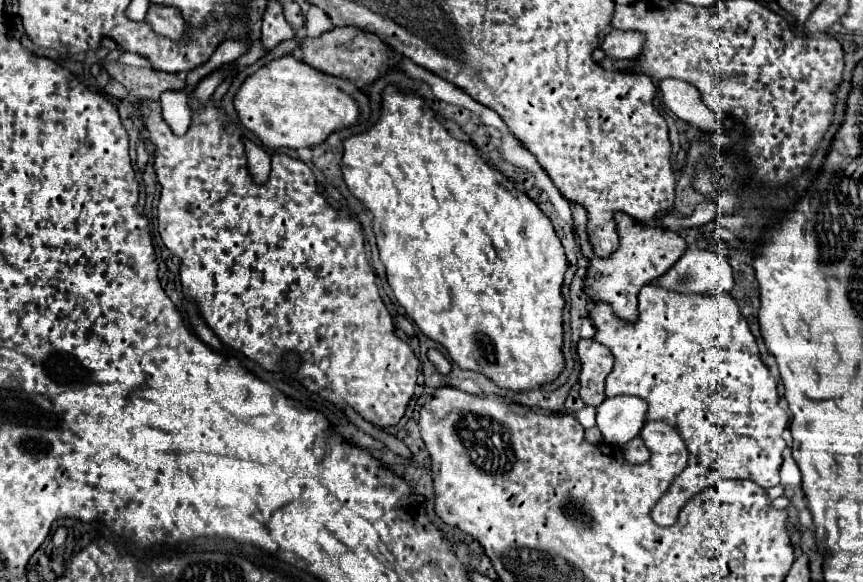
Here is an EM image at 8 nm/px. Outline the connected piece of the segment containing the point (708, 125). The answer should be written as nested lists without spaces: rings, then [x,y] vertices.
[[[664,79],[660,81],[660,91],[664,97],[664,105],[680,119],[692,123],[702,131],[718,131],[723,124],[719,118],[708,111],[708,107],[698,101],[698,89],[680,79]]]

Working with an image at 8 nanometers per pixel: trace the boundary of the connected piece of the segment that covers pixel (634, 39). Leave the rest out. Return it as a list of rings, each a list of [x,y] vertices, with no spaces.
[[[612,29],[606,35],[602,49],[612,59],[634,59],[640,55],[642,45],[644,45],[644,37],[640,37],[640,33]]]

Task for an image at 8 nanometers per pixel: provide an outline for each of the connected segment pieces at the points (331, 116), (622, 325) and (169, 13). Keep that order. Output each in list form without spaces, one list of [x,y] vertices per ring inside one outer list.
[[[284,55],[280,59],[274,59],[260,67],[254,75],[246,77],[246,81],[240,85],[236,97],[234,97],[234,109],[238,111],[240,123],[258,135],[258,139],[268,149],[300,149],[300,147],[312,147],[322,143],[332,131],[338,131],[342,127],[354,125],[360,115],[362,105],[362,91],[348,79],[340,79],[334,75],[326,75],[322,71],[316,71],[314,67],[306,65],[304,61],[296,59],[294,55]]]
[[[650,283],[641,288],[639,302],[640,315],[634,323],[620,321],[620,317],[612,313],[610,305],[592,305],[590,319],[596,327],[594,339],[606,345],[616,359],[614,369],[606,379],[606,397],[642,397],[648,403],[646,421],[666,421],[682,435],[690,453],[688,467],[652,507],[650,515],[654,523],[660,527],[674,525],[688,499],[724,479],[750,479],[764,489],[778,485],[778,469],[782,465],[782,451],[786,449],[782,431],[786,429],[788,415],[778,405],[776,381],[762,363],[750,327],[730,293],[690,295],[668,291]]]
[[[150,5],[146,21],[156,35],[162,35],[174,41],[180,41],[180,37],[186,33],[186,21],[176,7]]]

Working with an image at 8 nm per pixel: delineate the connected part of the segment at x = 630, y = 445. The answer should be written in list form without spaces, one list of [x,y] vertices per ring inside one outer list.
[[[634,437],[632,441],[628,441],[624,447],[622,447],[622,453],[626,457],[626,461],[630,461],[632,465],[642,465],[650,459],[650,451],[646,449],[644,441],[640,437]]]

